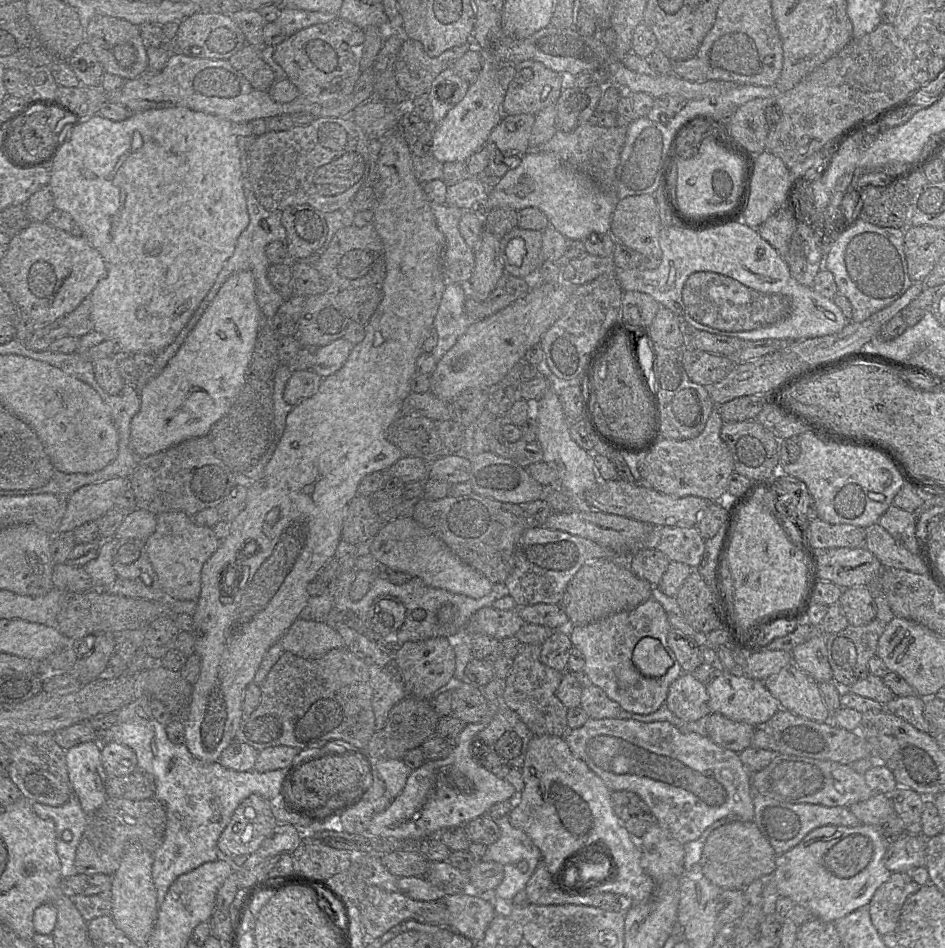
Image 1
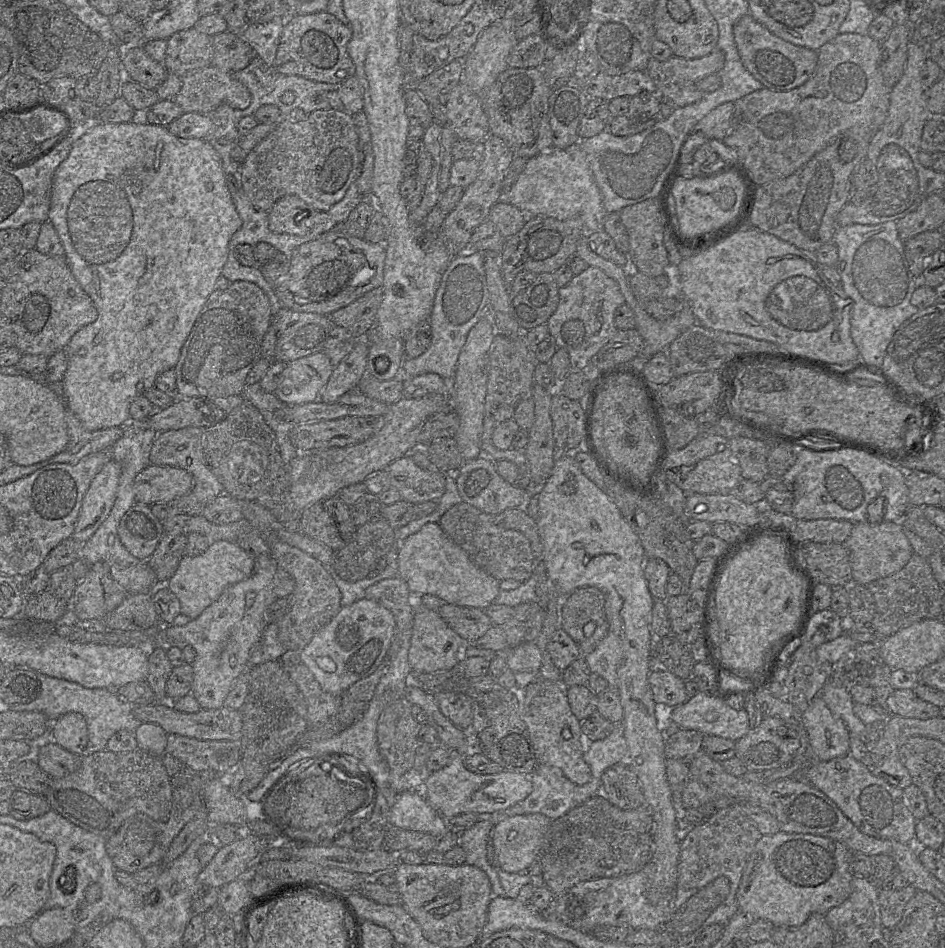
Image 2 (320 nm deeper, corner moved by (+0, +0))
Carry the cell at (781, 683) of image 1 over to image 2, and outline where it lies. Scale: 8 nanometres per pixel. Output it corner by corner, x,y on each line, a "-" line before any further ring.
821,697
810,702
798,717
798,723
807,733
810,754
815,761
829,761
849,754
850,732

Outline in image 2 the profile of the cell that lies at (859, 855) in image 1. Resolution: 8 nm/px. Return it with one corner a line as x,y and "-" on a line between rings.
778,832
757,841
737,890
739,911
751,920
766,919
787,928
802,925
812,913
826,914
851,893
852,853
842,843
824,836

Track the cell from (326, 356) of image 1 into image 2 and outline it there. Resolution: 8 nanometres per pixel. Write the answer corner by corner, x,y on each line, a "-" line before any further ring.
323,351
290,361
273,393
286,405
314,402
326,386
333,368

